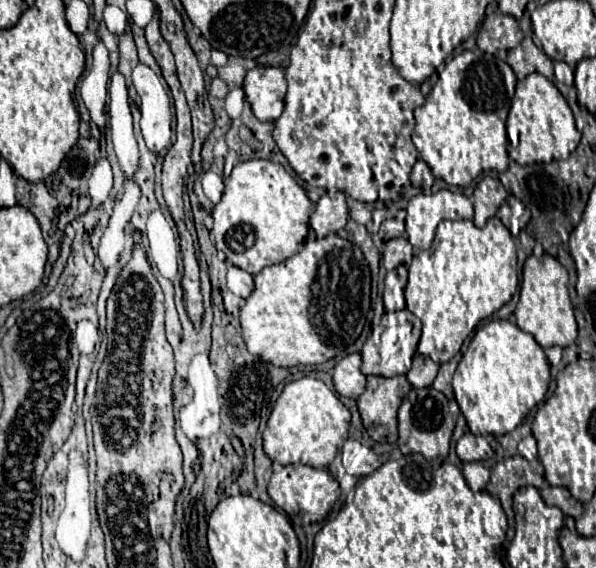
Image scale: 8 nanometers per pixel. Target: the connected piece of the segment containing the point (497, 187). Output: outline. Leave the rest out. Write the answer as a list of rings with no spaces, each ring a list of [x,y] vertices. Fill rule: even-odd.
[[[484,177],[478,187],[474,189],[473,205],[474,217],[473,222],[476,227],[484,227],[490,217],[496,215],[498,207],[504,203],[508,191],[496,177]]]

